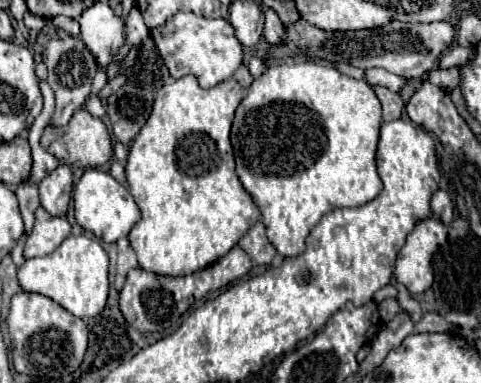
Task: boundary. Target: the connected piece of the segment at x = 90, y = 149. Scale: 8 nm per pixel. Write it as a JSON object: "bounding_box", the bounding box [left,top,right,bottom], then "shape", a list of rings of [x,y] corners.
{"bounding_box":[42,110,114,168],"shape":[[[76,110],[74,118],[62,130],[48,126],[44,130],[44,134],[42,134],[42,146],[50,154],[54,154],[60,162],[68,164],[68,160],[70,160],[72,166],[80,166],[80,168],[98,168],[98,166],[104,166],[114,156],[112,140],[110,140],[110,134],[108,134],[104,122],[100,118],[92,118],[86,110]]]}

